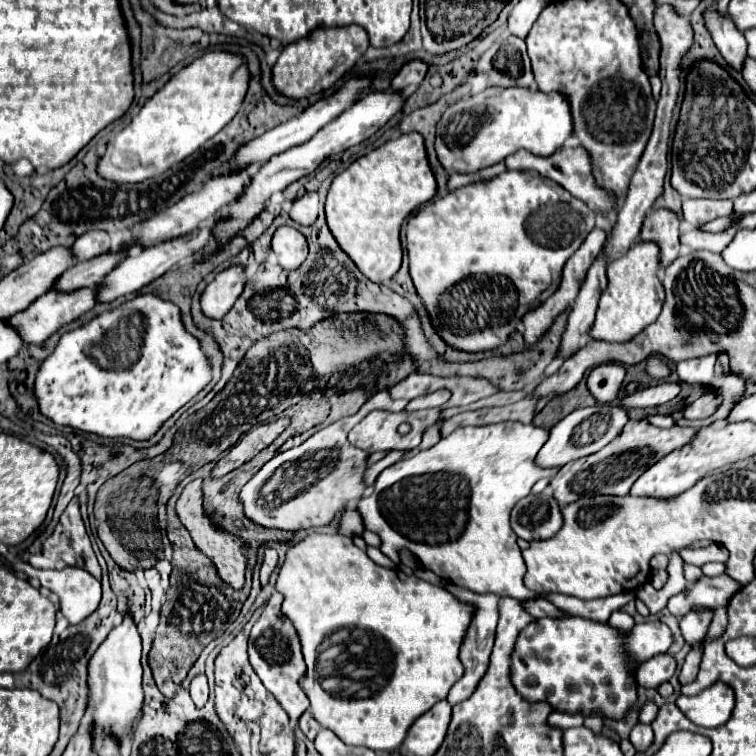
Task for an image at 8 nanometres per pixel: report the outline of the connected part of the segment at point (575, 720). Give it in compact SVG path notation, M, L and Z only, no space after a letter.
M555 710L553 718L549 716L549 722L559 728L571 728L571 726L583 726L583 712L567 712L567 710Z

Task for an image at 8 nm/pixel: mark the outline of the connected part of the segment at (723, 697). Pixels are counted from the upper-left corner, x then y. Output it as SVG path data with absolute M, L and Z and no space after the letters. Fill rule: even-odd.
M725 682L711 684L697 696L679 696L677 708L697 726L717 728L725 724L735 708L735 692Z

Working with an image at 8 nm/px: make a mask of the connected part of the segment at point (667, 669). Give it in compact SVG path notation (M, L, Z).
M657 654L639 666L637 683L645 688L657 688L661 682L667 682L675 674L676 667L673 656Z

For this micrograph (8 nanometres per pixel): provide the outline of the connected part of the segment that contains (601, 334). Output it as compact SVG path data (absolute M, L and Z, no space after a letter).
M637 240L621 258L609 264L609 284L601 294L597 318L589 336L607 342L627 342L645 326L657 320L665 302L665 288L659 280L661 260L657 260L657 244Z

